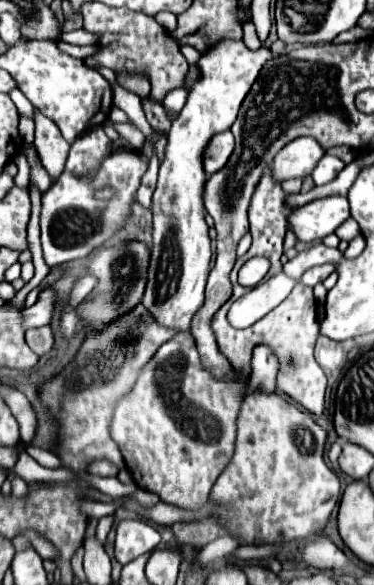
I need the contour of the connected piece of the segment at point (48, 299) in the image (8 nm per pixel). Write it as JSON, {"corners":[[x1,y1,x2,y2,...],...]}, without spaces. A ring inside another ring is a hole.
{"corners":[[46,287,40,291,38,301,22,311,22,323,26,329,30,327,42,327,42,325,50,325,52,317,54,317,54,307,58,303,58,295,52,287]]}

